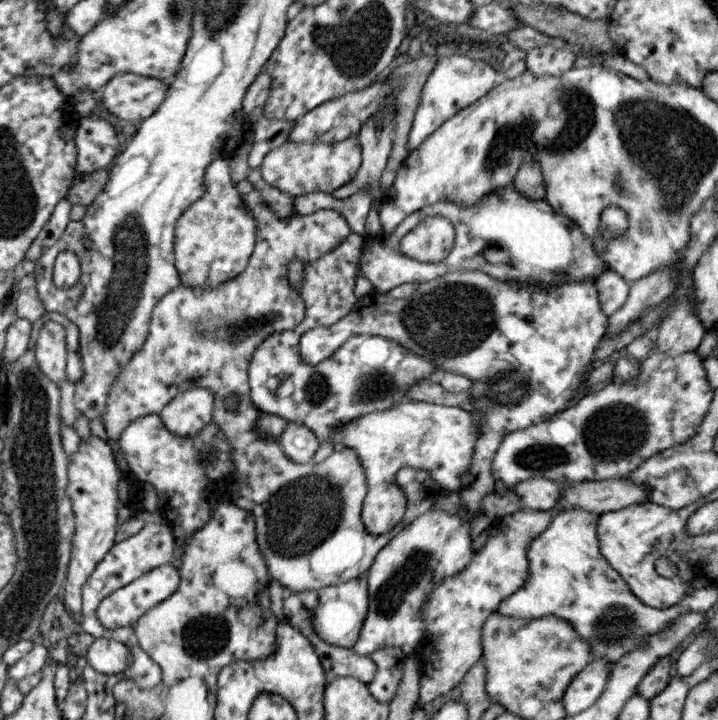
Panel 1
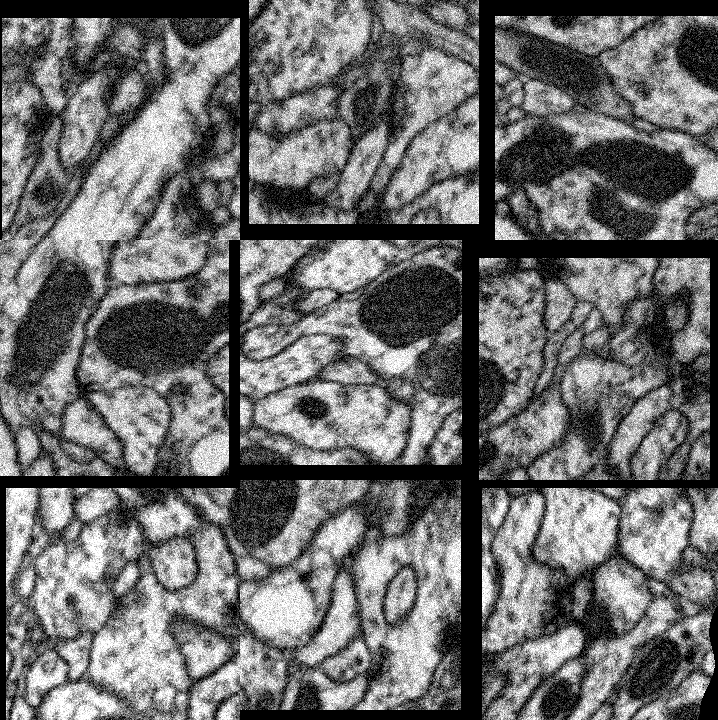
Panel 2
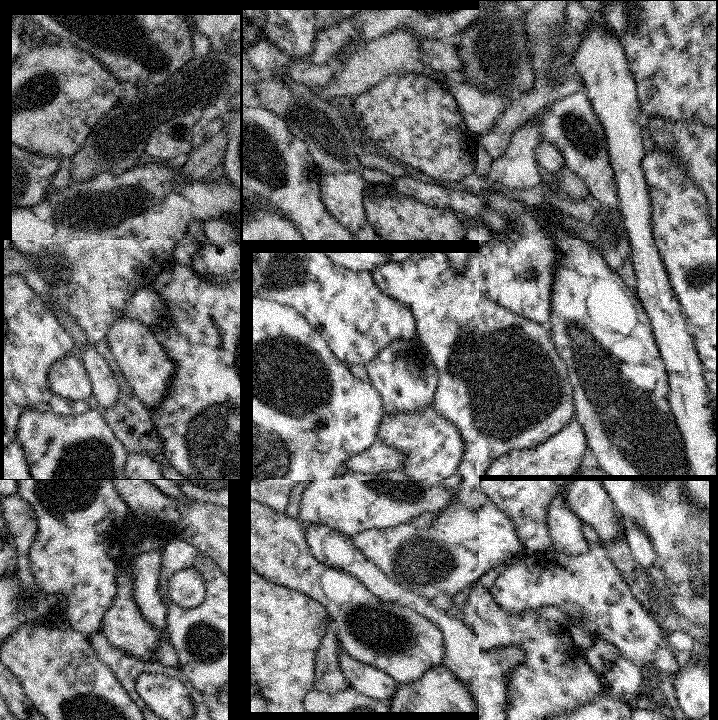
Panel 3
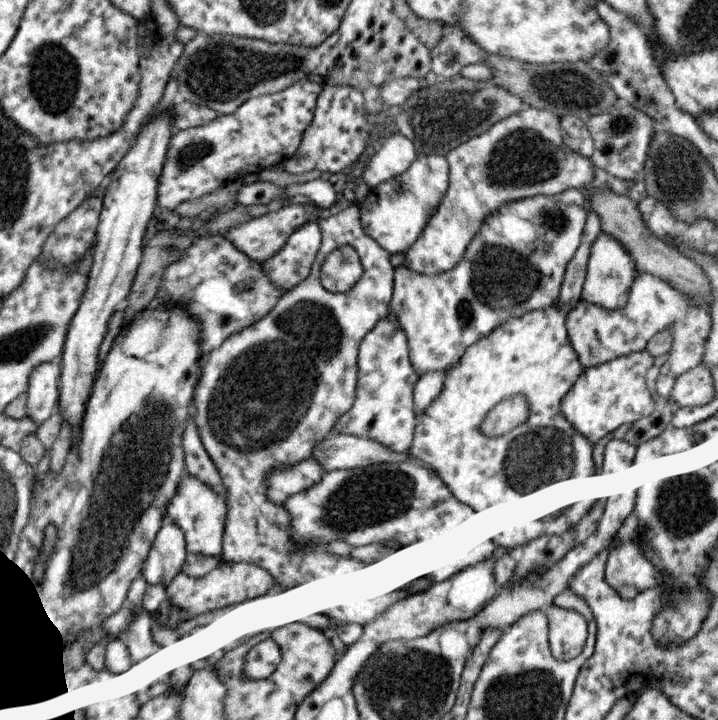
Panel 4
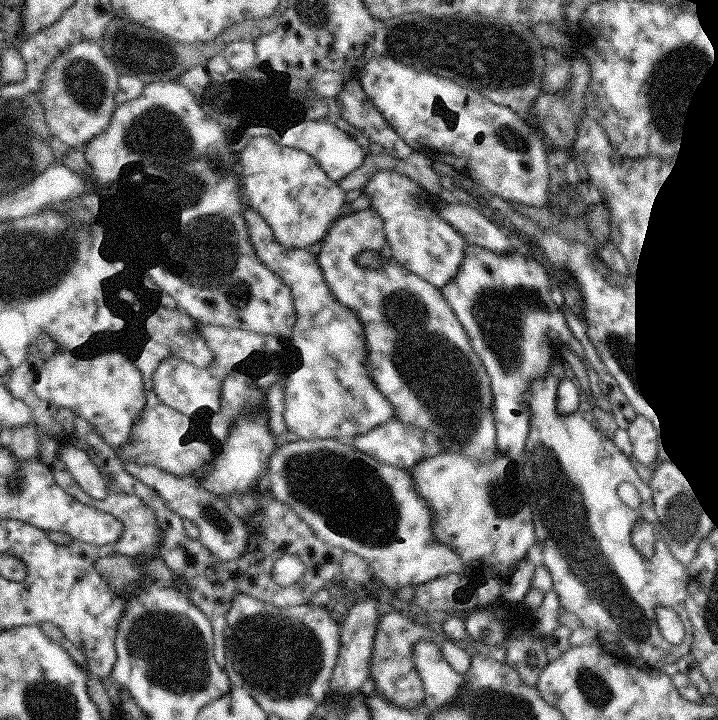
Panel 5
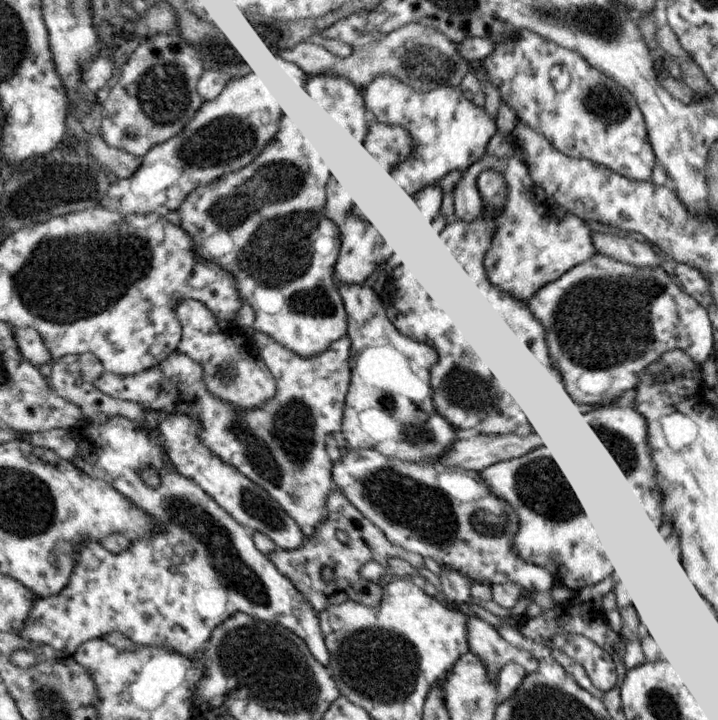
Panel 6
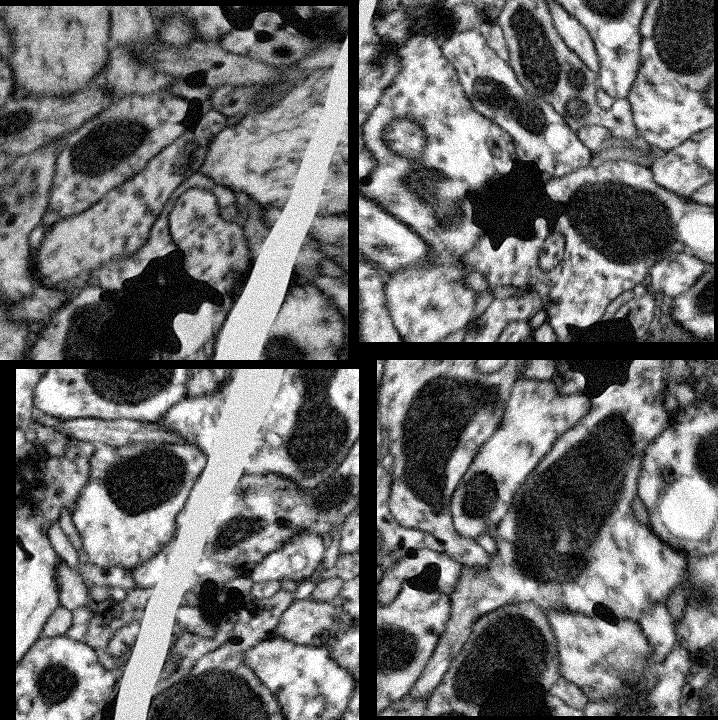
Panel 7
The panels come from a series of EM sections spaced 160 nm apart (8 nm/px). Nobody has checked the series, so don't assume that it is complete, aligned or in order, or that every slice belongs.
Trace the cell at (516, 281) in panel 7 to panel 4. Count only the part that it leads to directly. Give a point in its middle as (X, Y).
(597, 336)

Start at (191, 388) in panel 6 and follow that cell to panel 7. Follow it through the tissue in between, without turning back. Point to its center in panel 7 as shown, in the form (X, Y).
(441, 425)

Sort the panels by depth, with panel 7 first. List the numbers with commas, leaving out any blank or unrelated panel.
7, 6, 5, 4, 3, 2, 1

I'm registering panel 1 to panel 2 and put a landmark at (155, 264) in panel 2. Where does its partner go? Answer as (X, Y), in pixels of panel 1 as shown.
(210, 251)

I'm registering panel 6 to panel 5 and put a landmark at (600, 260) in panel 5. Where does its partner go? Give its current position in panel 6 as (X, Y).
(715, 216)

